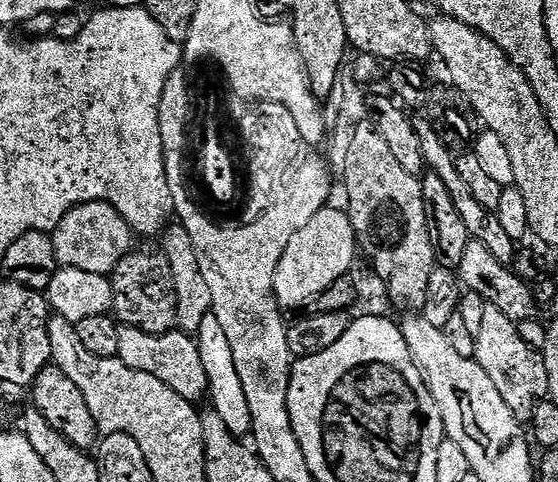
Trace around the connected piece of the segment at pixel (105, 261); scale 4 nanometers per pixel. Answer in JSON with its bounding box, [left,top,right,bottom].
[53,201,136,275]

